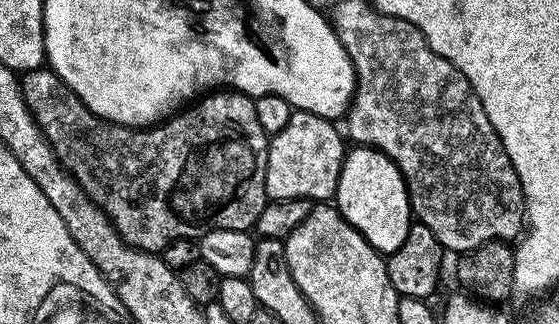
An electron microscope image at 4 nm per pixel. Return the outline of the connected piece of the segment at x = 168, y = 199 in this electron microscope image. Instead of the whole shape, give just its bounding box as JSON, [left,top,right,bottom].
[20,68,272,255]

